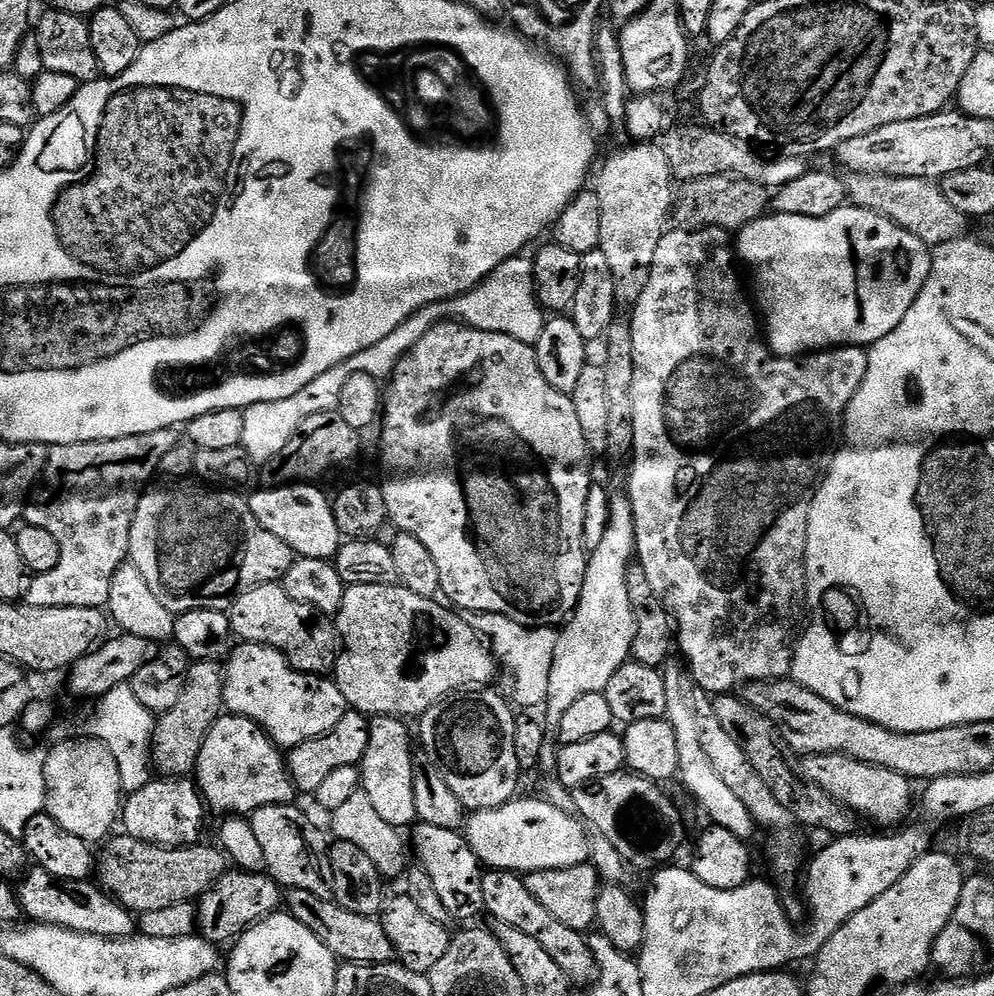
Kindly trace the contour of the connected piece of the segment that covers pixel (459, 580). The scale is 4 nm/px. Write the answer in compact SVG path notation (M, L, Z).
M463 322L435 324L400 359L387 381L382 396L382 423L379 428L380 464L384 467L382 487L389 521L393 525L396 523L403 535L418 538L418 542L430 550L430 558L438 570L439 591L444 591L443 599L468 614L508 616L525 629L556 630L568 623L579 606L580 593L567 595L566 588L571 587L573 580L579 578L580 570L587 570L589 559L584 543L584 515L586 498L593 486L594 477L588 465L588 439L586 434L582 434L582 422L578 422L572 397L569 393L554 390L554 386L546 382L538 366L535 347L506 334L469 328Z

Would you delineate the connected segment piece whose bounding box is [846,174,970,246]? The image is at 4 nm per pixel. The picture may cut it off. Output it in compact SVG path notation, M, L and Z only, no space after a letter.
M849 175L846 180L846 196L857 208L865 208L885 216L887 220L893 220L902 230L914 234L923 244L939 246L959 240L965 235L964 232L970 224L969 217L963 216L954 206L950 206L950 198L946 198L943 187L937 181L926 178L902 178L901 176L857 176Z

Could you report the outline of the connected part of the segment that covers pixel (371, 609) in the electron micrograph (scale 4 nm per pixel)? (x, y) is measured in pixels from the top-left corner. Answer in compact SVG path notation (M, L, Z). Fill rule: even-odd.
M399 583L374 586L350 584L345 587L342 606L334 617L342 645L334 665L334 683L351 711L363 712L369 718L419 718L426 710L461 690L491 685L488 683L495 678L498 669L491 651L459 611L437 600L432 596L414 594Z

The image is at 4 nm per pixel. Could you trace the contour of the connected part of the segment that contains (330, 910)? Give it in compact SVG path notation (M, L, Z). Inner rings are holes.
M312 892L306 893L304 900L304 908L295 911L296 919L303 922L331 950L337 961L344 964L390 964L396 960L394 946L390 944L390 938L386 938L386 930L377 917L354 914L335 900L323 900Z

